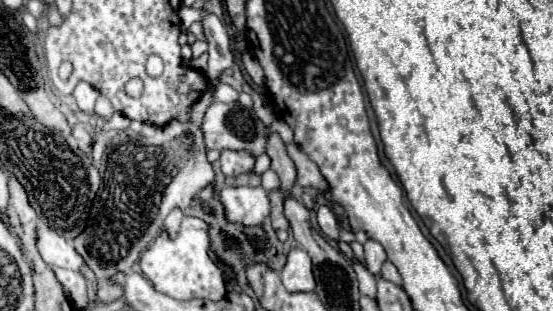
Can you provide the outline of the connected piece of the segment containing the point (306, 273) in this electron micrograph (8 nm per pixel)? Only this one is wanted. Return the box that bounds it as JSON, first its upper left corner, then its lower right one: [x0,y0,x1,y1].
[280,248,316,292]

